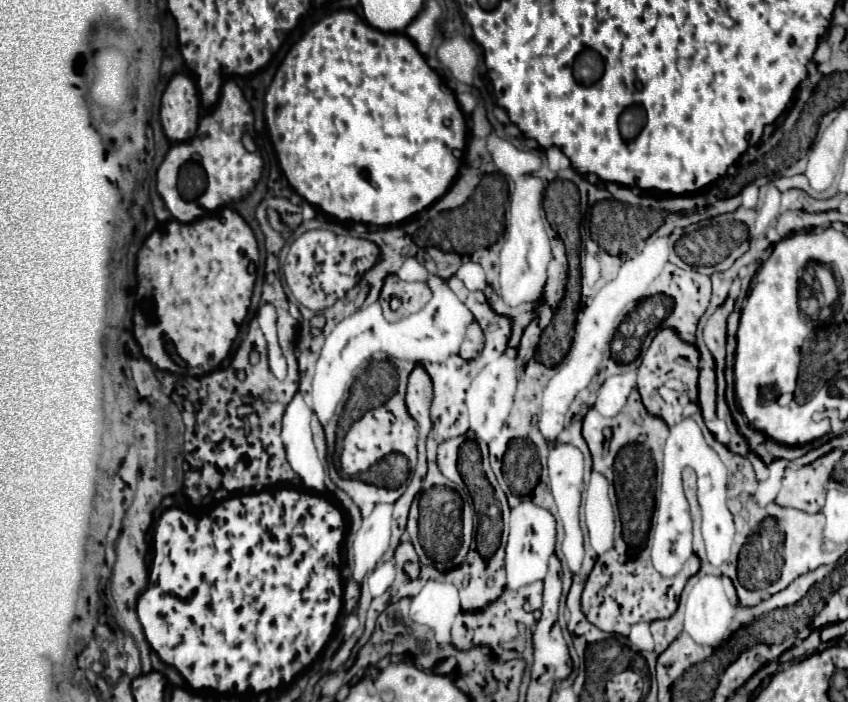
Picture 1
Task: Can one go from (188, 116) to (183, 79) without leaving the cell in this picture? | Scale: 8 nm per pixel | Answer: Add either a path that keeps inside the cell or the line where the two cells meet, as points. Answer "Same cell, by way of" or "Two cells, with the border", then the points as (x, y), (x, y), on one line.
Same cell, by way of (181, 99)

